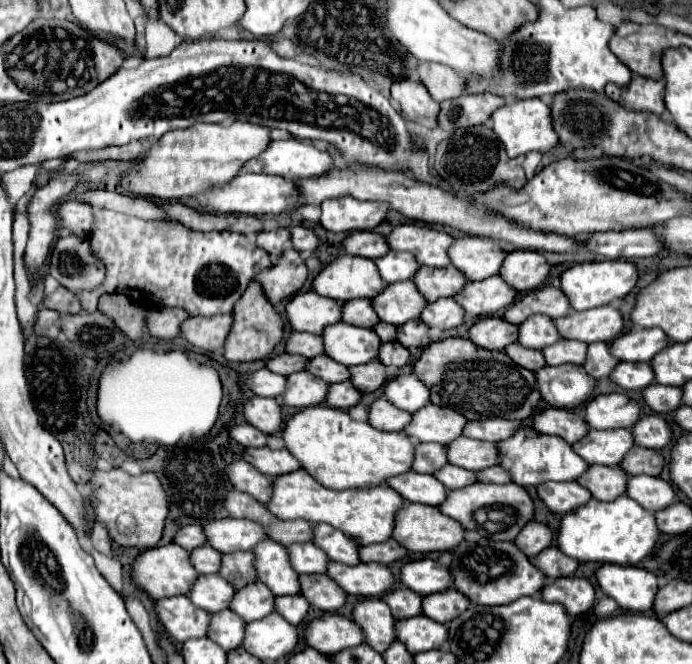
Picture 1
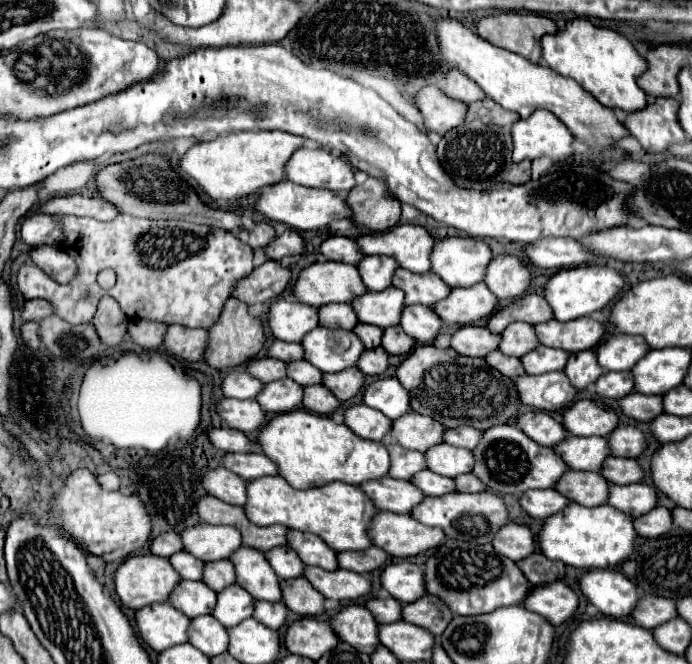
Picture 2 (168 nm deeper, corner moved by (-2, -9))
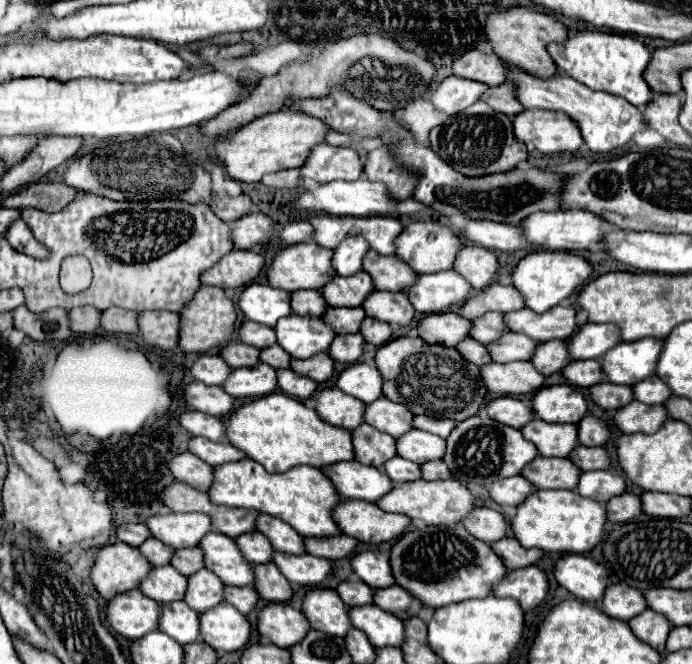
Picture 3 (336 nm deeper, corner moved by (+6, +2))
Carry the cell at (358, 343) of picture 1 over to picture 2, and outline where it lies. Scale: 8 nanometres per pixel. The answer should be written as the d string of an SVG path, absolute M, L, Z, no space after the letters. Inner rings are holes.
M322 326L308 332L308 336L304 336L302 340L302 346L304 346L304 358L316 368L320 368L322 372L342 372L344 368L354 368L356 360L360 360L362 352L366 350L362 340L354 332L332 330L332 328L322 328Z

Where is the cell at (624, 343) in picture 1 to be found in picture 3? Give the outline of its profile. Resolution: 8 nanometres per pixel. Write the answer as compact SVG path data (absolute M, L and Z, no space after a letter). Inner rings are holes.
M586 323L568 341L572 359L600 359L608 349L620 343L620 329L610 323Z

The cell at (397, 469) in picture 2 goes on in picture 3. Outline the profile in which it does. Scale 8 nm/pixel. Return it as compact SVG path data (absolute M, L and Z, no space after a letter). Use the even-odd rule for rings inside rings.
M362 423L356 429L352 429L350 433L352 433L354 451L356 451L356 461L376 467L376 469L382 469L382 465L388 459L396 457L394 437L380 433L372 425Z

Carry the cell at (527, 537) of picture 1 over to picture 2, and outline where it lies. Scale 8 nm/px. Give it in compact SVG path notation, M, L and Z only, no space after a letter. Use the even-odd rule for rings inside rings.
M510 522L494 536L492 546L502 556L508 556L510 560L520 562L536 550L536 536L530 532L528 526L520 526L520 524Z

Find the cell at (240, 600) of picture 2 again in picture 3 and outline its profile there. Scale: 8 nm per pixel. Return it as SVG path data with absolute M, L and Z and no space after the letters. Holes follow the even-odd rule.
M200 569L200 573L192 573L188 577L188 589L184 593L184 603L190 609L196 609L196 613L208 611L216 607L222 599L224 583L208 569Z

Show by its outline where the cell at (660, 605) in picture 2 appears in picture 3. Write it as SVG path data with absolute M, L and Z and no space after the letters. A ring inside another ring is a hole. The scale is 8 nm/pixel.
M610 585L608 593L604 593L600 609L608 617L630 621L632 617L636 617L646 609L646 603L642 591L632 589L628 585Z

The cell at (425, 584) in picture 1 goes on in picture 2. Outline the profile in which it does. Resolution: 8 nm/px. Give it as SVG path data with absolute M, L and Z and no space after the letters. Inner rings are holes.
M406 560L388 564L380 576L380 582L382 588L386 588L402 604L416 602L426 594L422 568Z

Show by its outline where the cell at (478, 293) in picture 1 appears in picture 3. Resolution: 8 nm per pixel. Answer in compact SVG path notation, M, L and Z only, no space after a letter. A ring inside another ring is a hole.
M456 271L418 275L416 279L418 281L408 285L404 293L418 313L442 313L456 309L472 293L468 281Z

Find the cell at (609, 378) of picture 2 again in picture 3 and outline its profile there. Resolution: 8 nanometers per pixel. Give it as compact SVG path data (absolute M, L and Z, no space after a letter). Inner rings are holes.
M594 359L572 361L560 373L568 383L572 383L576 387L590 387L590 385L604 381L604 373L600 369L600 363L594 361Z

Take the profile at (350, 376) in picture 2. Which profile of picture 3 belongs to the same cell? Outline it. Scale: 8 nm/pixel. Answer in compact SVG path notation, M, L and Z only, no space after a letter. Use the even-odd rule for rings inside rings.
M316 353L316 357L308 359L292 359L290 367L296 373L314 379L316 383L326 383L334 373L334 361L330 359L328 353Z

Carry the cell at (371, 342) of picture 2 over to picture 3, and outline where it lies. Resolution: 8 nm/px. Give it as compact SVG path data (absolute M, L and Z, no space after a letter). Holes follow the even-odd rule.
M328 307L328 313L322 317L322 321L326 321L326 325L332 325L332 329L336 329L336 335L346 335L346 333L356 333L364 317L366 315L362 307L356 309Z

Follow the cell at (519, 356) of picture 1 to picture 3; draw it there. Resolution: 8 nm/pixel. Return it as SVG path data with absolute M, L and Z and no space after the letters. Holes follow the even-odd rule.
M466 337L464 341L460 341L460 345L456 345L456 351L460 351L460 355L466 359L466 361L472 361L474 365L486 365L490 363L490 355L486 351L486 347L470 337Z

